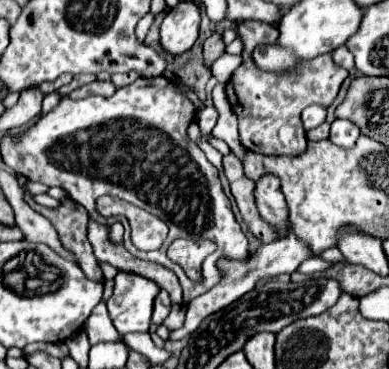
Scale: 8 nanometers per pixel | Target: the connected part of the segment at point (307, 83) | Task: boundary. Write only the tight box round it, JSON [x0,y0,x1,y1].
[225,21,347,155]

